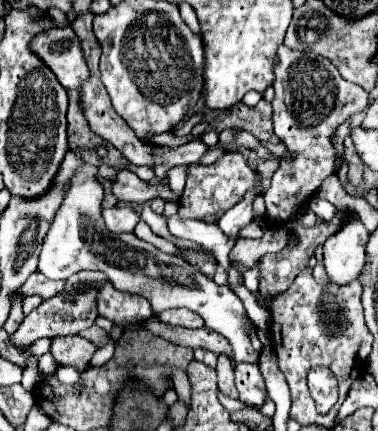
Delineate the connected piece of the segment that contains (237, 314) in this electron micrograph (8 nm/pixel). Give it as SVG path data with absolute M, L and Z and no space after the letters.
M83 164L79 172L67 182L63 204L51 222L51 228L43 240L43 252L39 256L39 272L53 280L67 280L81 270L101 270L109 276L111 284L121 292L131 292L147 298L155 314L169 308L189 308L205 320L205 326L223 334L233 346L237 362L259 364L259 354L253 350L247 336L249 318L243 302L227 288L217 286L211 278L195 270L191 264L177 256L163 254L153 244L139 240L135 234L107 232L101 216L103 186L97 178L97 166Z

